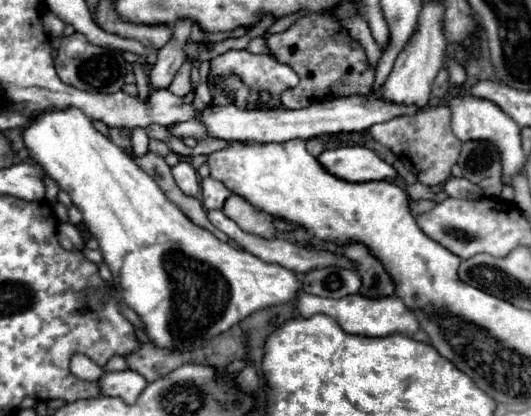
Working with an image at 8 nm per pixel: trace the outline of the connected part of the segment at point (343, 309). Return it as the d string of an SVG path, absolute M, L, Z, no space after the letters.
M300 293L300 297L296 299L296 315L312 317L316 313L332 317L346 333L366 335L366 337L386 337L386 335L394 335L394 333L414 335L420 329L414 311L410 311L402 303L402 299L396 295L370 299L370 297L364 297L358 293L358 295L342 297L342 299L328 299L328 297L316 297L316 295L308 295L308 293Z

